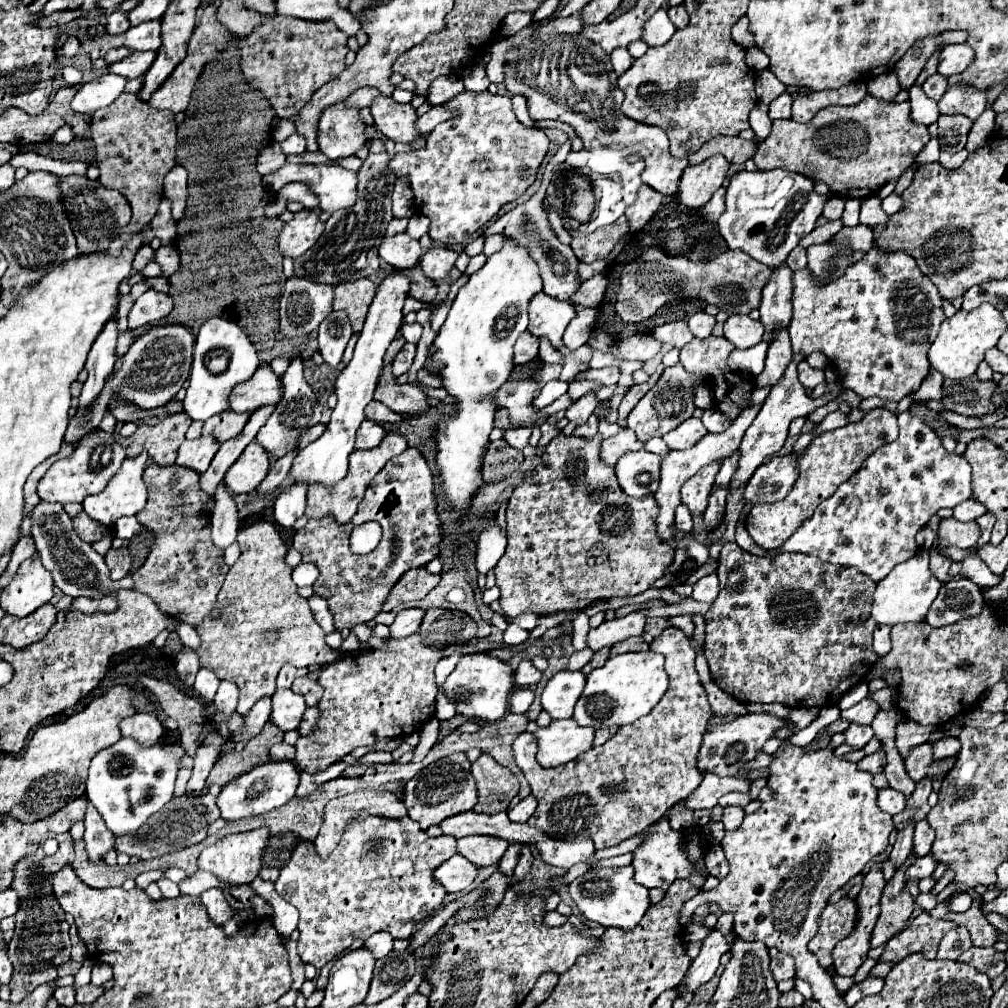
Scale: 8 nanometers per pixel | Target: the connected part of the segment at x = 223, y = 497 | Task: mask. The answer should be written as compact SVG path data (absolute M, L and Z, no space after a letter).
M225 483L217 487L217 495L213 495L213 499L215 507L211 511L211 537L215 547L227 549L235 541L239 529L237 503L233 499L233 493L229 493L229 489L225 487Z

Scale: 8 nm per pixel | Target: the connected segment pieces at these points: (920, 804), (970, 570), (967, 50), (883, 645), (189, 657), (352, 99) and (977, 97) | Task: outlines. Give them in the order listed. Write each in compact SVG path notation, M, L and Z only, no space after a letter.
M923 779L923 781L917 783L917 789L915 789L913 797L907 801L905 811L893 817L895 829L907 827L909 819L919 821L919 819L925 819L925 817L927 817L927 813L929 813L929 809L931 809L929 803L927 803L927 797L931 795L931 791L933 791L933 789L931 789L931 779Z
M971 553L971 555L965 555L965 557L963 557L959 575L961 575L963 579L973 581L977 587L985 587L985 589L999 585L1001 579L1003 579L1003 575L993 575L993 573L989 571L989 567L979 559L977 553Z
M965 43L963 45L947 45L945 49L941 49L937 73L945 75L945 77L957 75L957 73L965 71L971 61L973 61L973 49L969 45L965 45Z
M879 625L879 627L875 627L875 631L873 631L873 649L875 649L875 653L881 655L881 657L891 651L889 633L891 633L891 627L885 627L885 625Z
M183 647L176 655L174 661L177 675L185 681L189 687L193 687L195 675L197 675L197 671L199 671L200 668L199 659L195 651L188 647Z
M363 87L363 89L357 89L355 93L351 93L347 97L347 103L349 105L355 105L355 107L371 107L373 99L377 99L379 91L375 87Z
M949 87L943 99L939 101L939 109L943 115L965 115L969 119L977 119L987 107L987 95L983 91L975 91L973 87Z

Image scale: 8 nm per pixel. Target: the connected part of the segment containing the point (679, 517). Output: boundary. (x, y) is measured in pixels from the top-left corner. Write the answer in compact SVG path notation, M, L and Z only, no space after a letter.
M679 505L677 507L677 513L675 513L675 527L683 533L689 533L693 529L693 519L691 519L691 513L685 505Z

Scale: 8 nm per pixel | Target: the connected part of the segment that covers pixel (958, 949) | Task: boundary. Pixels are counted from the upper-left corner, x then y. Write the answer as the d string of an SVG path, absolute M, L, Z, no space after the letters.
M963 925L953 927L949 933L943 935L939 949L937 949L937 959L951 959L955 961L963 951L967 951L971 947L971 939L969 939L969 931Z

